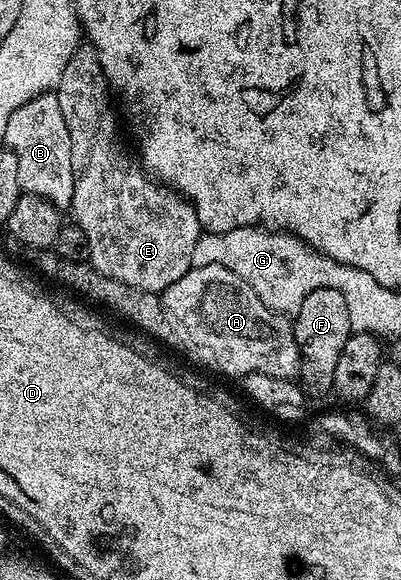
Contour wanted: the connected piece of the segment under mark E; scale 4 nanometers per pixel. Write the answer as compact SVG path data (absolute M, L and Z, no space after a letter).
M87 43L81 44L72 52L70 59L66 63L66 71L62 71L62 79L57 83L54 92L58 99L58 107L62 107L62 115L66 118L66 131L70 131L70 163L74 171L74 195L72 196L70 213L76 216L76 225L84 232L84 241L88 244L87 260L102 275L117 280L118 283L126 283L129 287L157 295L163 293L166 287L170 287L170 283L178 283L178 279L182 279L182 275L186 275L186 271L194 268L192 263L194 247L198 247L198 239L202 236L202 226L194 207L190 201L181 197L176 190L153 180L146 172L145 166L141 165L133 154L132 157L128 154L128 149L124 146L123 139L120 138L121 122L118 120L118 113L114 108L114 97L108 87L108 77L102 71L102 63L98 59L96 50L91 45Z

